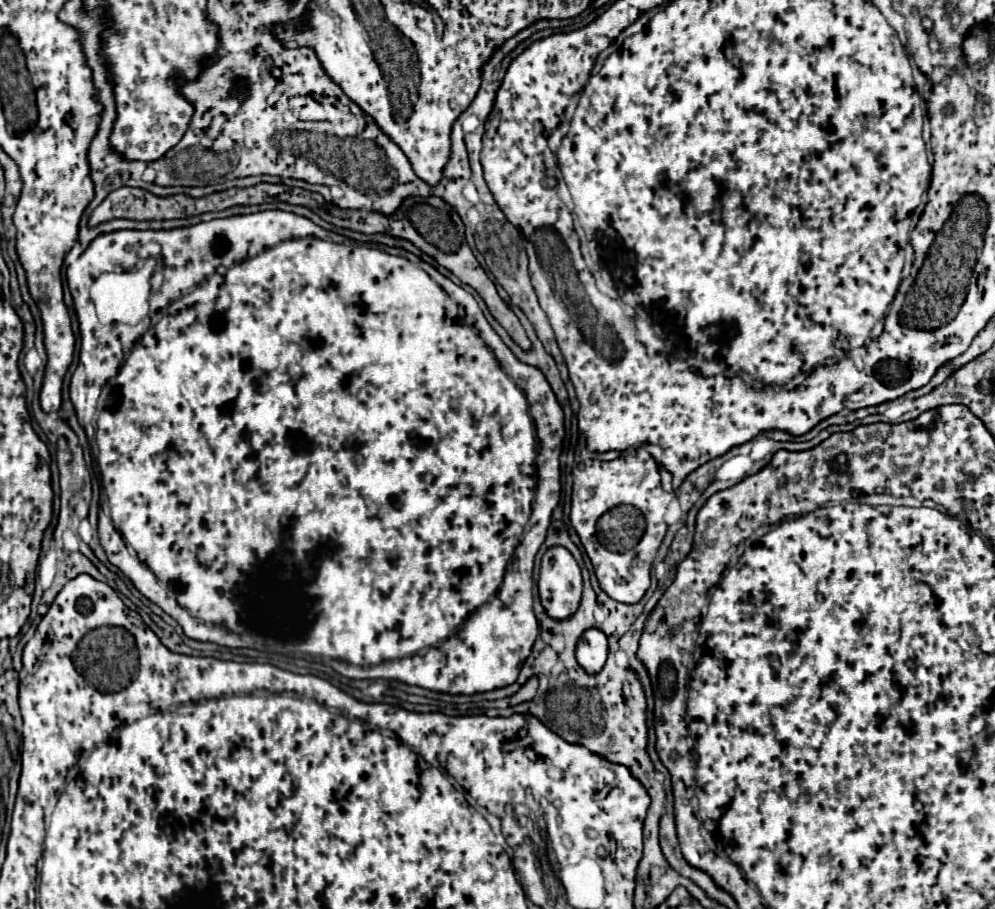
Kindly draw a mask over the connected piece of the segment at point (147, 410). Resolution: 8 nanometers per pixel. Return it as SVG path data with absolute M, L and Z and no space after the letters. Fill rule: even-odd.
M271 209L251 215L211 219L193 227L169 231L123 229L101 233L101 237L95 237L85 253L81 253L81 257L67 267L67 283L75 301L81 329L79 365L71 379L71 401L79 421L93 421L97 399L105 381L119 371L109 383L109 395L103 411L99 413L95 435L99 447L97 465L101 471L103 489L111 503L113 519L109 521L109 515L99 517L99 543L109 563L121 569L139 593L171 615L191 639L225 647L255 647L273 653L293 651L331 657L337 661L347 661L343 675L349 679L397 679L409 685L451 695L471 695L511 685L539 635L539 625L533 611L533 568L537 551L545 541L551 511L559 503L563 409L541 369L521 363L511 353L511 349L485 319L473 295L465 293L465 289L461 289L436 268L404 249L383 244L377 244L379 249L345 245L347 240L340 234L315 225L307 217ZM149 241L161 243L163 251L159 255L159 269L165 273L175 273L177 281L173 275L165 275L167 287L159 289L159 295L151 299L155 314L149 313L151 325L145 331L143 323L137 327L101 325L95 315L95 305L89 297L93 279L105 271L125 271L135 267L139 263L137 249ZM189 283L197 287L191 293L181 295L183 289L191 287Z

